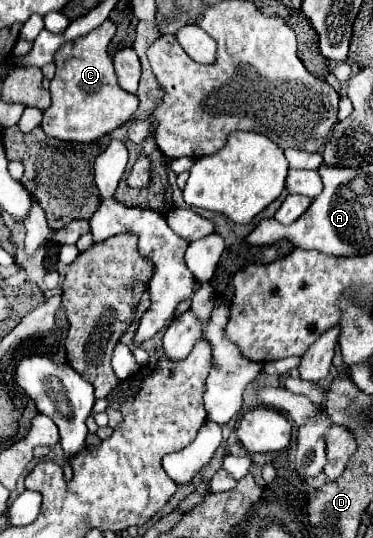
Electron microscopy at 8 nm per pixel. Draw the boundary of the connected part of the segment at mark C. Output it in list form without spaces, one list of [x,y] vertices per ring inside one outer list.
[[[107,18],[89,34],[63,44],[55,52],[55,78],[51,80],[51,106],[43,112],[41,128],[47,136],[63,142],[91,144],[133,118],[137,96],[121,90],[107,54],[107,46],[115,34],[115,24]]]

